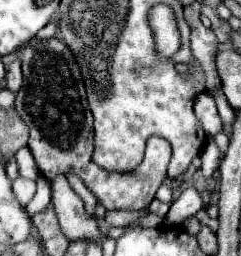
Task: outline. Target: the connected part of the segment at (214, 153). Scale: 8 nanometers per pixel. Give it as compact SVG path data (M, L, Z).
M209 137L203 151L201 151L201 159L203 159L203 165L201 165L201 171L203 171L203 177L209 179L217 169L219 169L219 161L221 161L221 151L217 149L215 141Z

